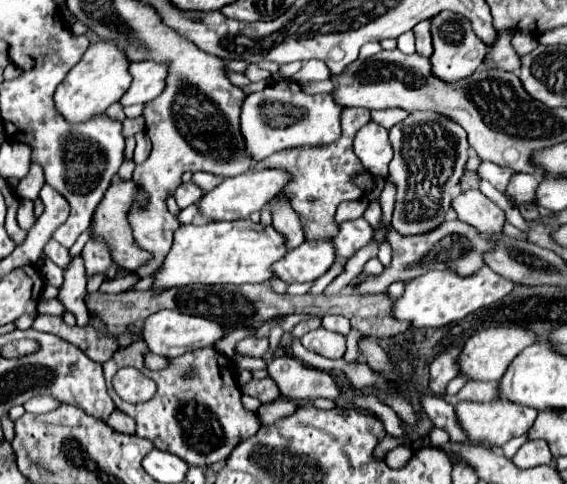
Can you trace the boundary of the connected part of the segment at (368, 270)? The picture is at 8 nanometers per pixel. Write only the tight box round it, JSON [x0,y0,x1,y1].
[348,257,384,290]

